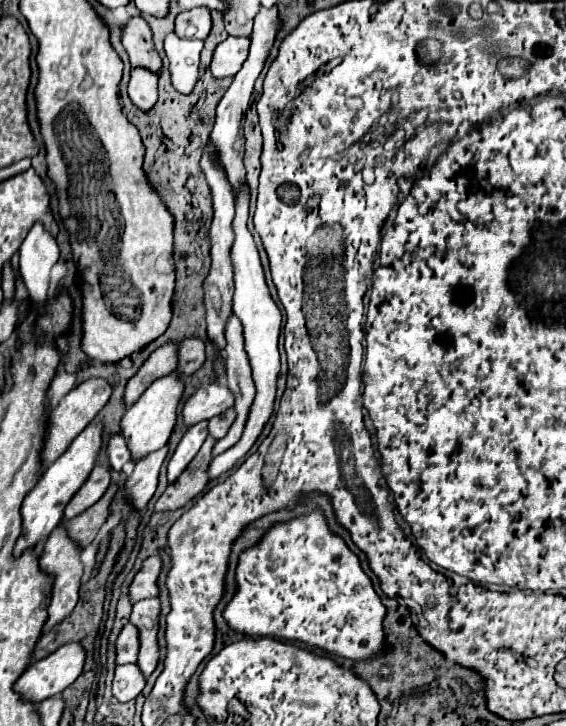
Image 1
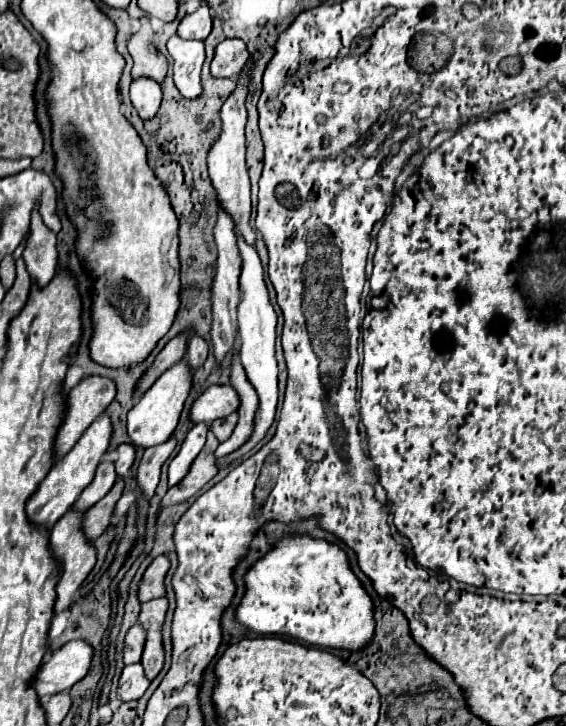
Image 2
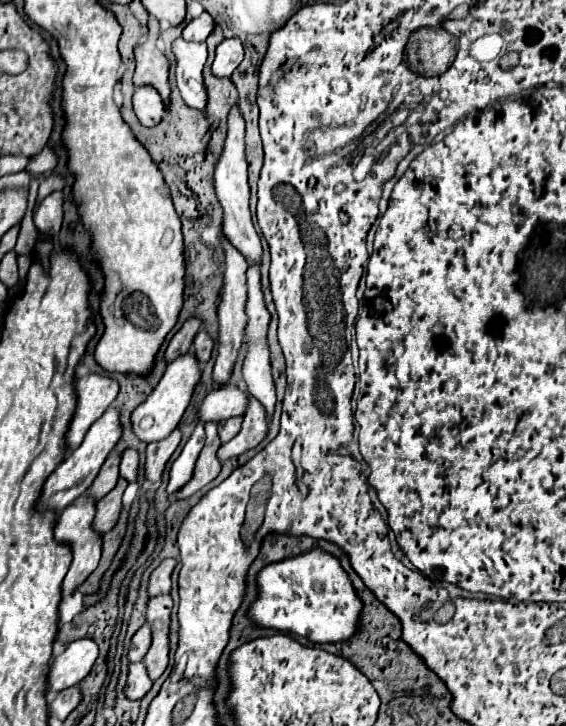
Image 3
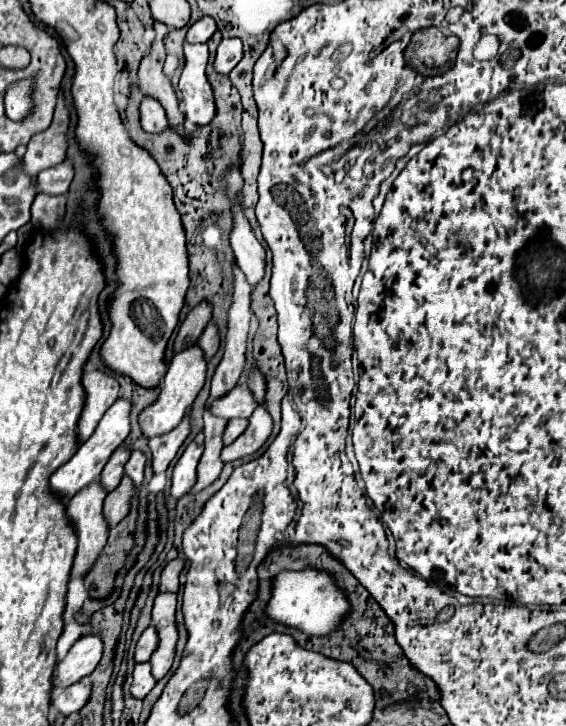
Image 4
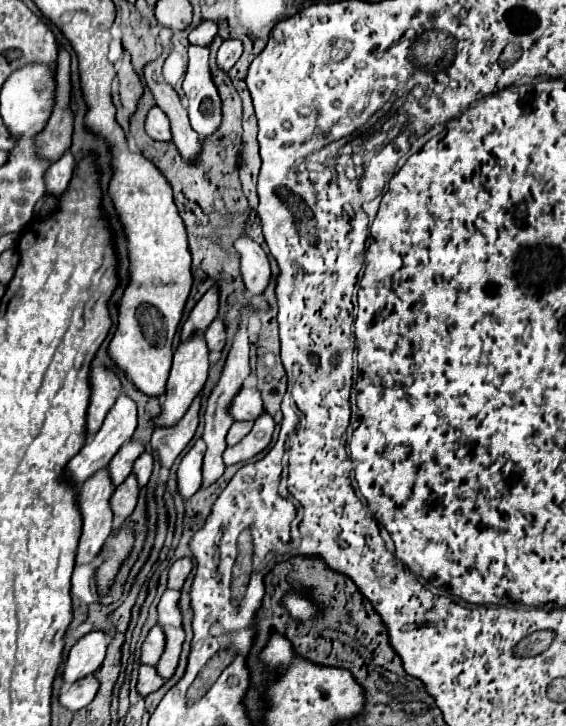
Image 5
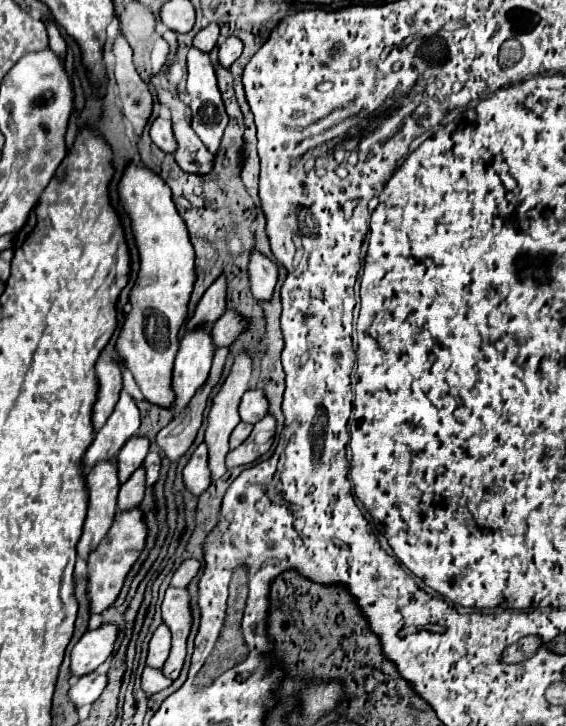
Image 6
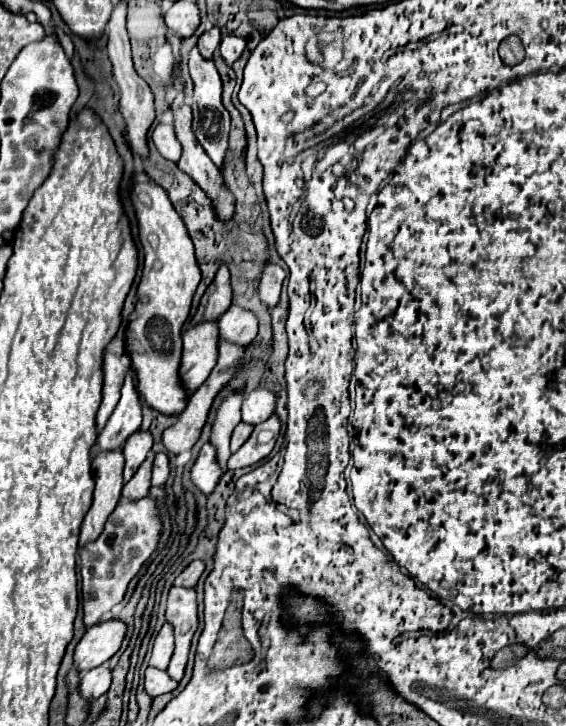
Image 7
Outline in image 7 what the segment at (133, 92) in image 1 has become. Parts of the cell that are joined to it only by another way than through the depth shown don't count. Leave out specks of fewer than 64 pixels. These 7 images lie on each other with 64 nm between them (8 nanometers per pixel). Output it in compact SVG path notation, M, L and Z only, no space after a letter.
M156 126L154 132L152 132L152 140L154 140L158 152L164 158L168 158L172 162L178 162L178 158L180 158L180 142L176 140L172 126Z

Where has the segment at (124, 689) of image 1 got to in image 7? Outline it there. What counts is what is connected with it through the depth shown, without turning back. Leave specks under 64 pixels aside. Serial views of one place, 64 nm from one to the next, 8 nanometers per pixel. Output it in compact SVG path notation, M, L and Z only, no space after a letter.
M146 668L146 676L144 676L144 690L154 698L166 692L172 692L178 684L174 680L170 680L170 676L164 670L156 670L156 668Z

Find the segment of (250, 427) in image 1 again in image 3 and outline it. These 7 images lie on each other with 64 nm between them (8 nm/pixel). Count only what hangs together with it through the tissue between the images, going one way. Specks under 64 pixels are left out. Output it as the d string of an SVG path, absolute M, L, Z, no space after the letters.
M250 264L246 270L246 288L248 288L248 300L246 300L246 326L244 326L244 342L246 342L246 356L244 356L244 382L248 386L248 392L260 400L260 404L266 410L268 422L272 420L274 406L276 406L276 386L272 378L272 362L270 362L270 348L268 348L268 326L270 326L270 312L264 304L264 294L262 294L262 282L260 282L260 266Z

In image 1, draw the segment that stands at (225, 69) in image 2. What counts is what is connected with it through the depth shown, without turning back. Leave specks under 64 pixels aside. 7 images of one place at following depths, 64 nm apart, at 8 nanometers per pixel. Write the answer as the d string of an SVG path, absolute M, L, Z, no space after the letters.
M230 36L224 42L220 42L214 50L212 58L212 74L216 78L226 78L226 76L236 76L236 72L242 68L250 48L250 38L246 36Z

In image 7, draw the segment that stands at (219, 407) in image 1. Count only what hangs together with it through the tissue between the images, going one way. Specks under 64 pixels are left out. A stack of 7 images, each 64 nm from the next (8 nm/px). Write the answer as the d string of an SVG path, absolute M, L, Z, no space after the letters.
M256 388L244 396L242 418L248 424L260 424L274 414L274 394L266 388Z

